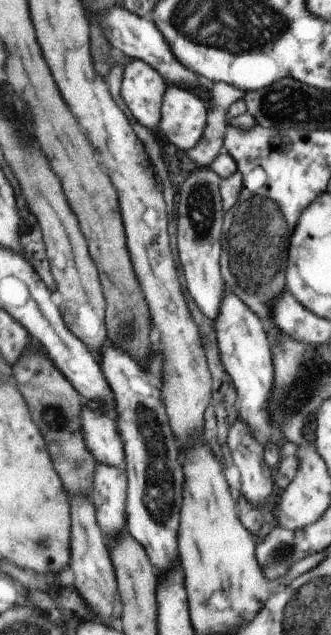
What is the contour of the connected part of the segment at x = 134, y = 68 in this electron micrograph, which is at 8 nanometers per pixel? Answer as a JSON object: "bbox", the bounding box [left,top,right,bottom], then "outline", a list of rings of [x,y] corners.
{"bbox":[120,59,167,133],"outline":[[[130,59],[122,66],[120,95],[131,116],[153,133],[157,131],[167,82],[151,65]]]}

